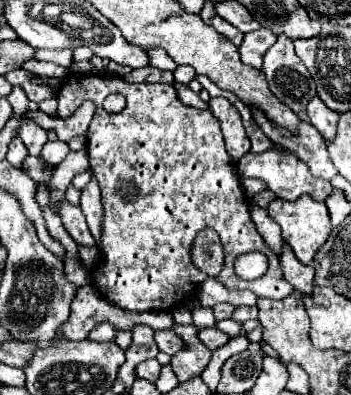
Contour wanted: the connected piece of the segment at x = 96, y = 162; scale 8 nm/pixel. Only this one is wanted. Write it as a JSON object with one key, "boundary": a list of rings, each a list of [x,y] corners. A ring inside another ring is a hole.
{"boundary":[[[69,74],[65,84],[57,92],[59,116],[69,118],[85,100],[95,104],[93,122],[87,134],[87,152],[91,158],[91,172],[95,174],[101,188],[103,202],[103,224],[101,224],[101,240],[99,240],[99,262],[91,270],[93,286],[115,306],[131,312],[149,312],[149,310],[175,310],[183,306],[189,294],[207,278],[205,272],[199,272],[191,264],[191,244],[199,230],[213,228],[225,250],[225,266],[217,280],[221,280],[227,288],[247,288],[255,292],[259,298],[287,298],[293,292],[293,286],[283,278],[279,256],[273,254],[257,232],[251,214],[249,202],[239,182],[239,174],[227,156],[223,134],[219,120],[209,110],[197,110],[185,106],[171,84],[129,84],[121,78],[103,80],[101,76],[85,76],[85,74]],[[119,92],[127,98],[127,106],[119,114],[107,114],[103,110],[103,100],[107,94]],[[247,252],[263,252],[269,258],[269,270],[265,276],[257,280],[241,280],[235,274],[233,262],[237,256]]]}

